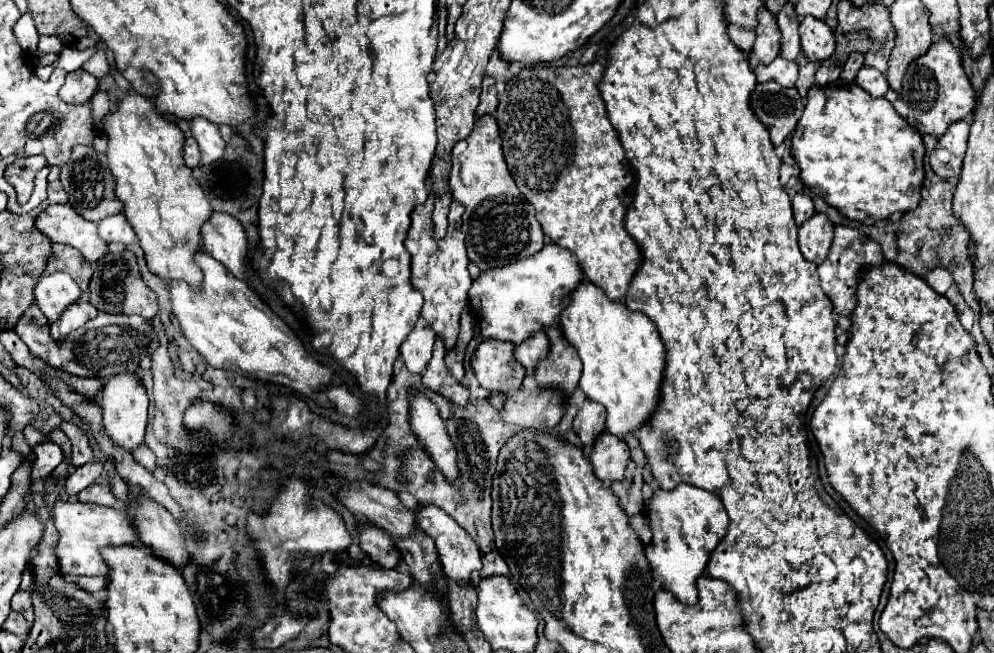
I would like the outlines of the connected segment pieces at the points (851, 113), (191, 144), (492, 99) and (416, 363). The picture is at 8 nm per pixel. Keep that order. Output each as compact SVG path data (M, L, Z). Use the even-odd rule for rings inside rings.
M863 67L857 73L855 83L843 87L841 81L835 81L825 89L817 85L809 89L803 117L791 139L793 143L791 153L801 169L803 185L807 185L815 195L823 197L835 209L839 209L841 215L845 215L847 219L873 225L877 221L889 219L897 211L907 213L919 205L921 189L925 181L925 169L917 167L911 151L911 141L915 141L919 131L913 129L901 115L897 115L893 105L883 97L889 91L887 77L877 69Z
M187 137L185 139L185 147L183 147L183 157L185 157L185 165L195 169L201 161L199 161L199 147L197 147L197 141L193 137Z
M487 77L483 79L483 91L481 91L481 103L477 107L477 117L485 113L493 113L497 107L497 89L495 89L495 79Z
M419 317L415 329L401 345L401 357L403 357L409 373L421 375L427 369L427 365L431 361L433 343L435 343L433 329L429 329L429 323L423 317Z

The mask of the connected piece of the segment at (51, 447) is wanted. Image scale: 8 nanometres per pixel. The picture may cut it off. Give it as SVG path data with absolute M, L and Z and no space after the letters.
M45 441L41 445L37 445L33 449L35 453L35 461L33 461L33 471L31 471L31 477L33 479L43 479L47 477L49 473L53 473L53 469L63 461L63 451L59 445L51 443L51 441Z

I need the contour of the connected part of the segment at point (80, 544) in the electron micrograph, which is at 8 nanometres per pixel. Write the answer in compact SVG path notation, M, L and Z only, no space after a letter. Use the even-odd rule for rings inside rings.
M55 501L51 507L53 513L53 525L59 533L59 541L55 545L55 557L59 565L59 573L65 579L81 577L81 575L105 575L107 565L101 561L99 549L105 545L125 545L125 543L137 543L135 529L131 521L127 519L125 507L123 509L105 509L91 503L81 501Z

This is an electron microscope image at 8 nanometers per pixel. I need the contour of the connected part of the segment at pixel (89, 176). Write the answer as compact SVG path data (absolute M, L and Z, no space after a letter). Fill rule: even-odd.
M89 145L73 147L73 153L71 153L69 161L61 167L59 181L69 195L69 205L87 221L97 223L103 217L121 213L121 209L123 209L121 201L117 201L117 197L113 193L113 175L107 167L107 157L103 153L97 153Z

